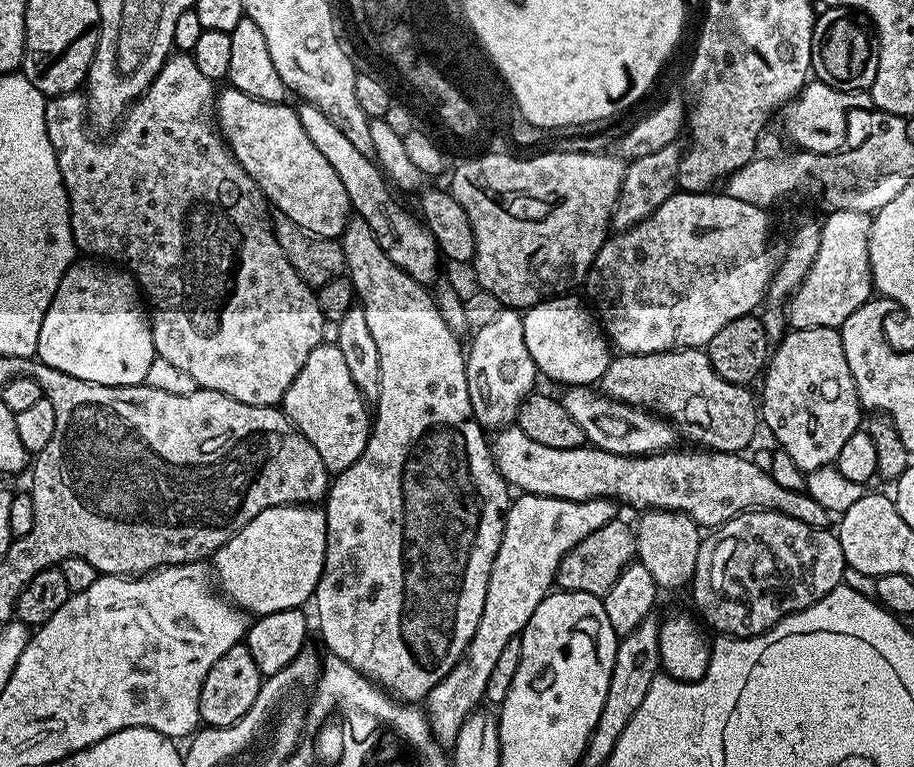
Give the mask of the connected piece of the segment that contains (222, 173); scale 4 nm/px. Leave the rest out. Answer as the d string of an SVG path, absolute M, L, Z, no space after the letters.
M173 54L158 70L154 82L142 96L124 113L124 119L115 129L114 135L105 144L99 144L88 137L88 101L79 91L67 92L64 96L53 96L45 103L46 134L50 134L52 145L58 158L58 170L64 179L64 188L68 191L68 209L70 210L70 230L77 249L85 257L99 258L111 262L129 272L140 285L140 291L147 307L150 309L152 321L152 337L157 356L166 358L178 370L186 370L190 378L201 388L218 390L238 402L246 402L250 406L270 408L283 401L286 390L290 390L290 382L298 378L302 366L306 366L306 358L310 353L325 343L323 330L326 321L316 301L316 294L290 266L286 254L282 254L282 246L278 246L276 236L272 232L270 205L261 192L260 187L246 174L246 170L234 158L216 123L217 85L202 70L198 70L198 62L190 54Z

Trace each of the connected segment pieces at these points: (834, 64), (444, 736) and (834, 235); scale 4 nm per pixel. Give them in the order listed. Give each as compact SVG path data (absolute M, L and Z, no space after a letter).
M825 7L823 11L817 15L814 26L811 75L819 83L843 92L863 92L871 89L874 74L878 74L878 58L880 57L880 42L876 38L876 29L872 27L871 20L855 8Z
M520 494L509 503L508 511L504 517L504 533L502 534L502 546L498 546L498 554L494 558L494 566L490 570L490 582L486 586L486 602L482 606L482 618L478 618L478 630L474 630L474 638L466 646L462 658L430 690L430 694L422 701L423 711L432 737L441 746L451 746L458 738L458 730L462 730L462 722L477 711L478 705L484 700L486 694L486 682L490 682L490 673L494 670L502 650L509 644L510 638L519 636L524 631L526 622L530 622L530 614L538 610L538 606L549 592L553 591L556 571L560 565L560 559L571 548L578 546L582 538L594 534L602 526L617 519L617 505L610 500L563 500L562 498L550 498L549 496L529 496Z
M842 210L841 212L829 211L828 217L820 224L821 241L818 243L817 257L813 265L802 278L796 291L786 301L786 320L792 328L839 328L858 306L873 299L874 285L868 247L870 246L870 230L872 229L872 216L858 210Z

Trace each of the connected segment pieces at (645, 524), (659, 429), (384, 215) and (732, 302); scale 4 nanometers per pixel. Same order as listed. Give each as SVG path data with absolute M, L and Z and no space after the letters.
M661 508L645 511L641 516L644 517L634 524L635 559L642 566L646 566L646 570L650 570L650 578L654 578L657 589L691 585L698 566L698 554L702 551L700 525L694 523L686 514L667 512Z
M568 386L562 399L570 418L582 426L585 441L593 448L610 450L623 456L651 456L653 452L667 452L678 440L678 432L669 421L646 408L635 408L609 396L592 386Z
M304 102L299 105L298 111L302 130L306 130L310 142L314 142L314 146L318 146L318 150L322 150L326 162L330 162L330 166L334 166L338 178L342 178L342 186L348 195L351 211L355 215L361 216L370 226L370 230L376 236L378 246L382 246L382 250L386 250L386 258L390 258L390 262L394 262L394 266L398 266L403 272L410 274L410 278L414 278L419 284L431 285L431 280L436 276L436 260L438 261L438 249L434 238L413 213L412 217L410 213L403 212L392 201L393 189L378 167L376 160L373 157L358 154L358 150L354 150L354 145L339 132L338 126L334 126L334 122L330 122L326 118L326 114L322 114L322 110Z
M677 190L670 198L666 198L666 202L662 202L662 206L658 206L658 210L654 210L654 214L650 214L633 228L617 231L615 235L605 240L604 245L598 250L588 271L588 279L584 281L582 288L583 291L588 291L587 299L598 317L603 335L615 347L617 344L620 347L617 349L621 353L654 354L655 352L671 352L673 348L704 348L710 342L710 338L714 338L714 334L718 334L718 330L722 330L722 326L726 326L726 322L734 322L734 318L751 316L765 303L768 284L772 280L774 271L774 254L772 256L771 250L768 249L769 213L758 206L750 206L750 202L738 202L738 198L730 198L726 194L712 195L716 194L711 191L685 192Z

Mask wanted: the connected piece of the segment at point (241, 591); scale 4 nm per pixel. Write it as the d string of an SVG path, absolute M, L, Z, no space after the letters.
M283 504L262 510L230 542L210 557L219 591L241 612L253 617L278 610L304 608L315 597L326 558L326 514L323 507Z

